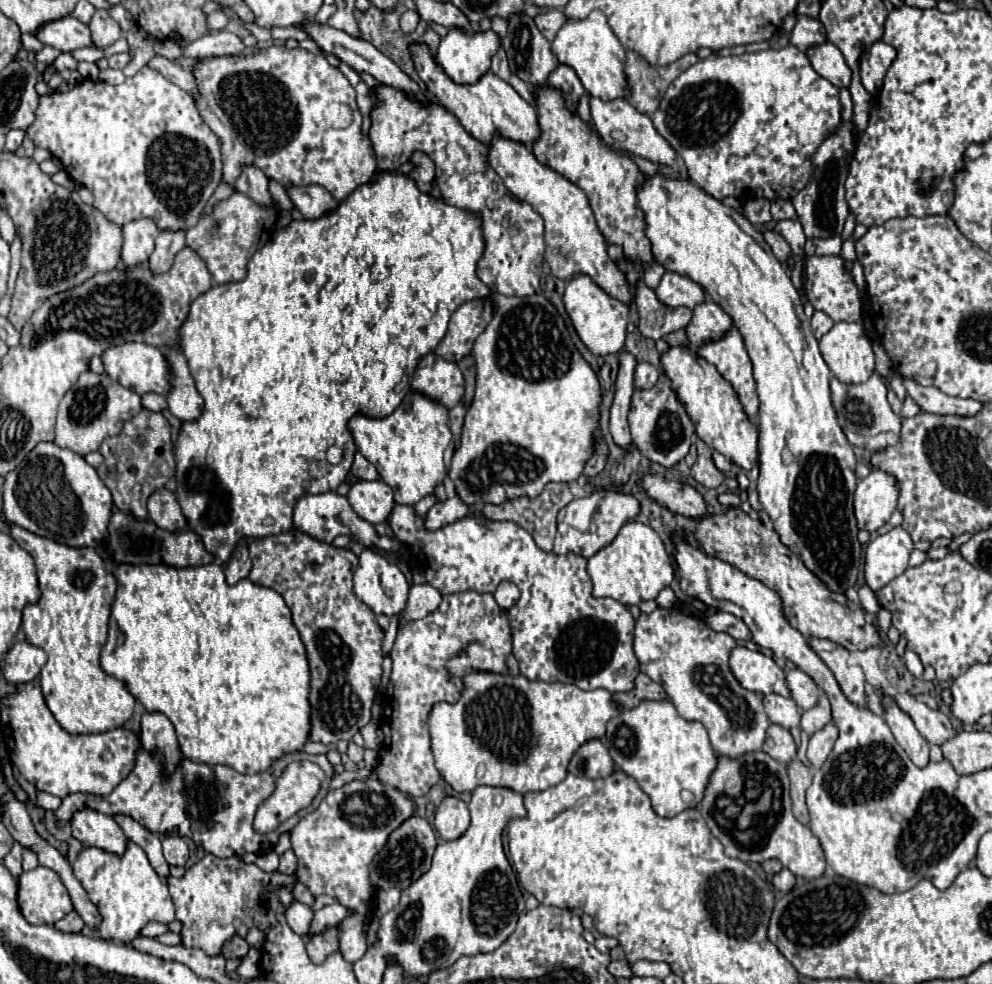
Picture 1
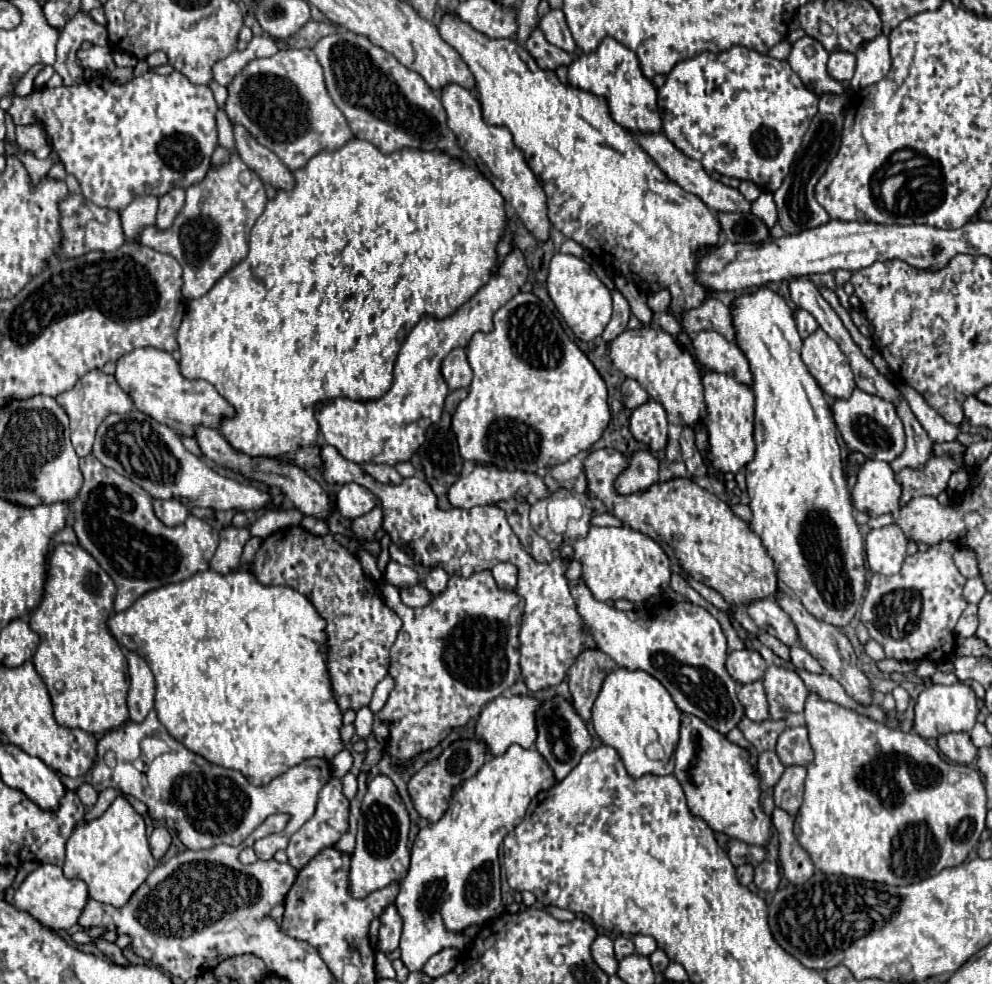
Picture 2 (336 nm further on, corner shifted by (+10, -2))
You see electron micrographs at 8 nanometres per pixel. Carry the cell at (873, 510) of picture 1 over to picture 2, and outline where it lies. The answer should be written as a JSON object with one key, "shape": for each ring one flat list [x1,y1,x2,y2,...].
{"shape":[[866,459,858,471,858,481,852,489,852,503,858,511,870,517,898,511,900,485,886,461]]}

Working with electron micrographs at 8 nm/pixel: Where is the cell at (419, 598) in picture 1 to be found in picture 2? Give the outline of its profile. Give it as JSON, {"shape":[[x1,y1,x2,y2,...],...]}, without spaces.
{"shape":[[440,567,432,569,424,581,424,587,432,593,432,595,438,595,446,589,446,583,448,583,448,575,446,571,440,571]]}

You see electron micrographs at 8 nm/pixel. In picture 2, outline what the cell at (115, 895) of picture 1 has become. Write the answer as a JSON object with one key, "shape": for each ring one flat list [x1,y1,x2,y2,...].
{"shape":[[118,797,100,819,94,819,88,825,76,825,74,833,70,835,66,843,64,875,68,879,82,879,88,885,90,899,112,905,112,907,124,907,156,865,158,861,152,857,150,847,148,847,144,819,130,807,130,803,124,797]]}

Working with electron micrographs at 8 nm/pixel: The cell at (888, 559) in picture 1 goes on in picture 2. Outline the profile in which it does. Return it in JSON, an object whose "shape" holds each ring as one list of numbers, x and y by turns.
{"shape":[[898,525,872,529,866,537,866,561,872,573,898,573,906,557,906,545,906,535]]}

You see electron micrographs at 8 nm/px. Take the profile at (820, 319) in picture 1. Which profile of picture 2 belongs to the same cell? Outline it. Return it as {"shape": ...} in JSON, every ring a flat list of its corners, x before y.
{"shape":[[800,309,796,313,796,325,798,325,798,331,800,331,800,337,802,339,806,339,810,333,814,333,818,329,816,319,808,311,804,311,804,309]]}

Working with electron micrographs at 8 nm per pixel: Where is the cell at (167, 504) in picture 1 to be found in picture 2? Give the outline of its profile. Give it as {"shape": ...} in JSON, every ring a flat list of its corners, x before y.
{"shape":[[154,499,154,513,164,525,170,525,170,527,184,523,184,519,188,517,188,509,176,499,168,499,168,501]]}

